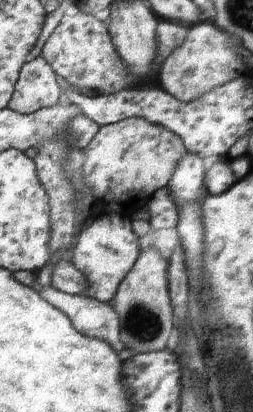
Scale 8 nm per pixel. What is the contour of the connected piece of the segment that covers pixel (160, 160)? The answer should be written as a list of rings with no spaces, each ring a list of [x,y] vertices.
[[[131,117],[100,127],[92,142],[83,149],[86,187],[105,215],[132,216],[147,207],[152,196],[167,186],[187,149],[177,133],[148,120]]]

